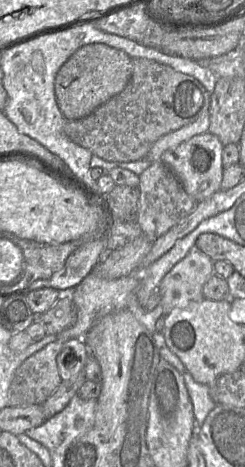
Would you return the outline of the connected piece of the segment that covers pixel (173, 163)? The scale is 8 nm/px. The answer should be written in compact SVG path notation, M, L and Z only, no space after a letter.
M206 132L195 135L178 146L168 149L162 154L161 160L176 174L184 190L196 202L200 202L221 189L224 171L223 149L224 145L219 138L210 132Z

